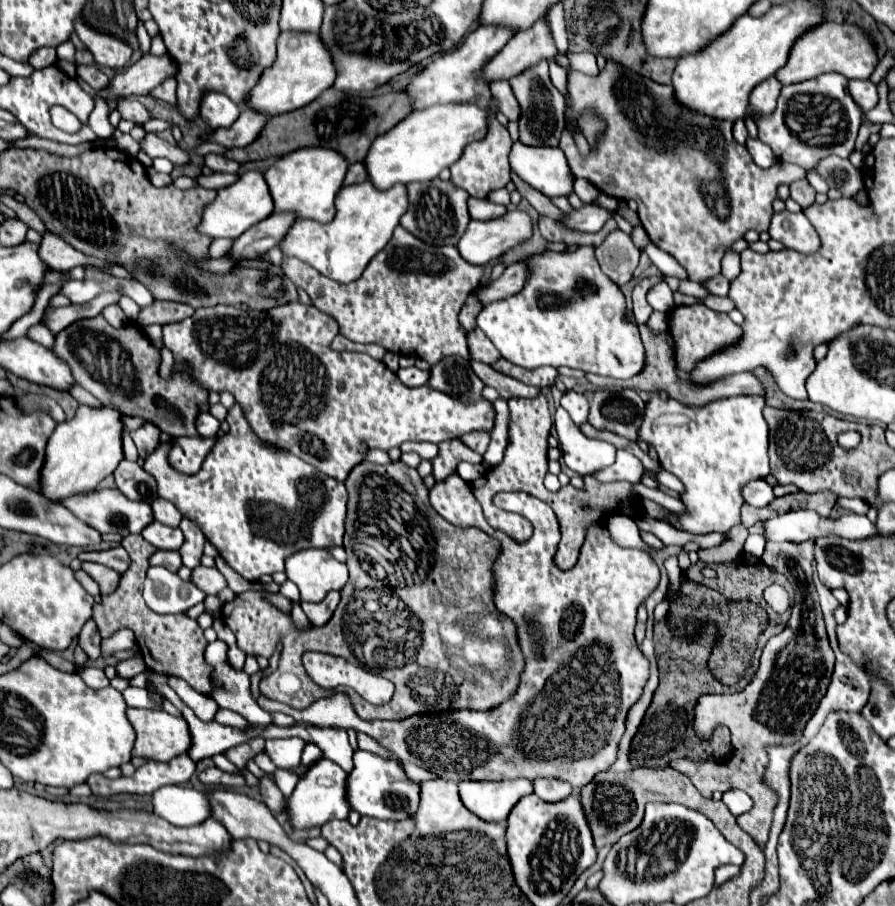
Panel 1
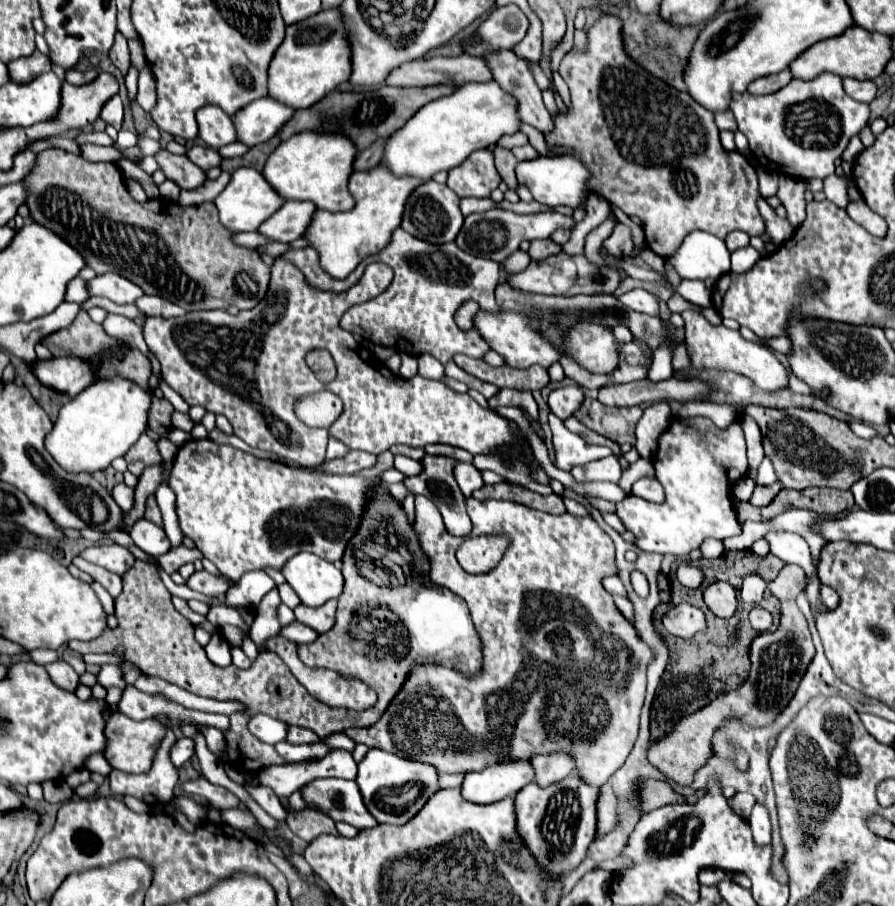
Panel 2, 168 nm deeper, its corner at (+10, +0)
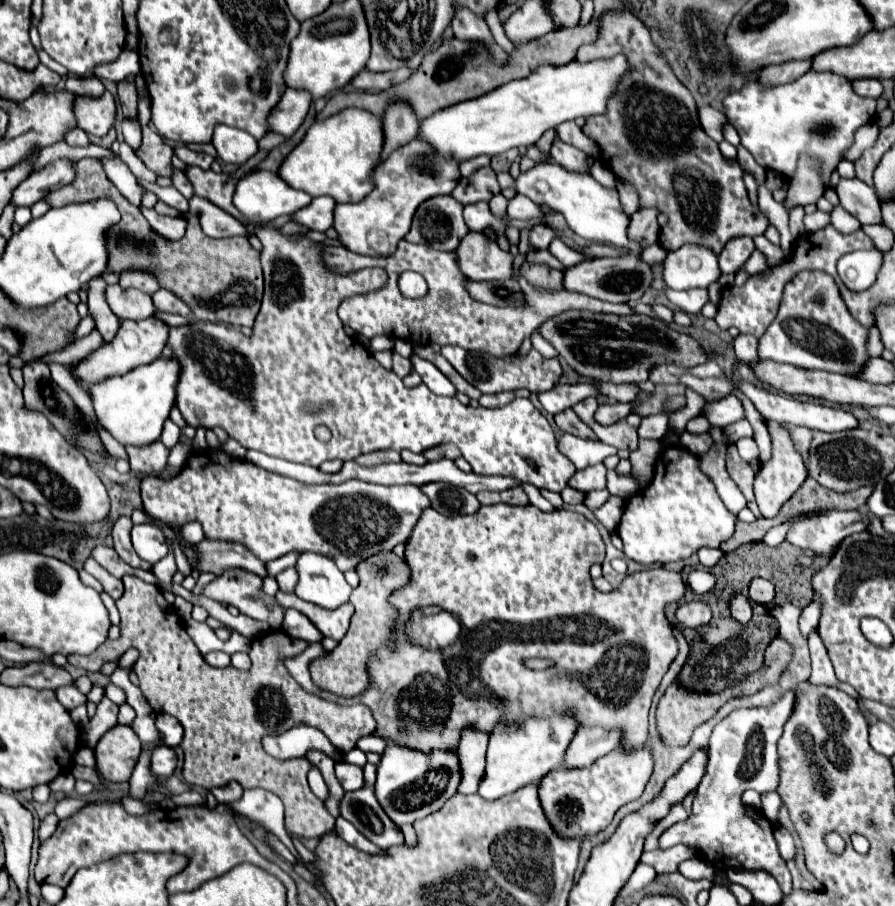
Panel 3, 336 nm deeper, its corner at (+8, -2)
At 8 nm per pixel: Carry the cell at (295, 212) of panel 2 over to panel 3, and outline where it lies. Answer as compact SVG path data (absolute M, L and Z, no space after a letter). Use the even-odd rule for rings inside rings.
M318 196L308 206L300 208L296 214L292 214L292 220L308 230L326 232L332 226L332 208L334 206L336 204L332 204L332 200L328 200L328 196Z

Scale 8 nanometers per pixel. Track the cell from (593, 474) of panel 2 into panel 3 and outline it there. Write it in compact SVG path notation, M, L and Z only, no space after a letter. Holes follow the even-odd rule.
M594 464L594 466L588 466L584 470L578 470L570 480L568 484L576 490L582 490L582 492L592 492L592 490L604 490L606 488L606 466L604 464Z

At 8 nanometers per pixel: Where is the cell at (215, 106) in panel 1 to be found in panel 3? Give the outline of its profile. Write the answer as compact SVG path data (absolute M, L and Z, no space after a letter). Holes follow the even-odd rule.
M218 124L214 128L212 144L218 150L218 156L224 162L232 162L232 164L244 164L250 156L258 152L258 144L248 132L224 124Z

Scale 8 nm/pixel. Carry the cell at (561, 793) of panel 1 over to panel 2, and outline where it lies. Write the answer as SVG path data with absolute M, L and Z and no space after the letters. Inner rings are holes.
M564 752L540 754L532 758L532 766L536 772L536 784L550 786L574 772L574 756Z

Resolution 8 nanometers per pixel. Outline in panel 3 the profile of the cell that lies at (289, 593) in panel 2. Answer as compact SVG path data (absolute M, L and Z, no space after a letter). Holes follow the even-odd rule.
M288 568L288 570L284 570L282 574L278 574L276 580L278 580L278 586L280 586L282 592L294 594L294 586L296 586L296 582L298 582L298 580L296 580L296 570L294 570L294 568Z

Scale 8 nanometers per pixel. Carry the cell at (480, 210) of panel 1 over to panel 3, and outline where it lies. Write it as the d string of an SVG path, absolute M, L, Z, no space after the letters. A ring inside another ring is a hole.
M476 202L476 204L468 204L464 206L464 220L468 224L470 230L474 232L482 232L484 228L494 228L496 234L498 234L498 244L500 248L508 250L510 244L504 236L504 224L498 222L492 214L490 214L490 208L488 202Z

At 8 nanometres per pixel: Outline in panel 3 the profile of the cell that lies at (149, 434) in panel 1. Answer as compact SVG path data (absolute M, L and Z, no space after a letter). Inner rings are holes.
M156 440L150 446L144 446L144 448L128 446L126 454L128 454L128 460L130 460L132 472L140 476L138 480L142 480L144 476L156 478L166 468L170 450L160 440Z

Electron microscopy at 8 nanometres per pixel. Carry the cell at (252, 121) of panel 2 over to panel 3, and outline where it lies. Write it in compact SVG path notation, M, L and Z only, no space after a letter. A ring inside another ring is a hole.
M286 88L280 102L268 114L270 132L290 138L302 124L306 112L310 108L310 102L312 102L312 98L308 96L308 92Z

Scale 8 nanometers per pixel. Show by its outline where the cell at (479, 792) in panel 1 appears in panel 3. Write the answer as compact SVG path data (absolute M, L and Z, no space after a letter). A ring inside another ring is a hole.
M572 716L558 718L528 718L522 726L498 724L490 734L488 756L486 756L486 772L478 784L478 794L484 800L496 800L518 788L542 780L550 770L558 768L562 762L562 754L576 734L576 722Z

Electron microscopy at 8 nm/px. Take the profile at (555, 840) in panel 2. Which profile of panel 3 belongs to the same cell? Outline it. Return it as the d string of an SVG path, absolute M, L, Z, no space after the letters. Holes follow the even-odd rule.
M648 748L634 752L612 750L610 754L596 760L590 768L562 770L556 768L544 776L538 784L540 806L550 820L554 832L562 838L590 838L604 830L616 810L628 802L634 802L644 792L644 786L652 774L652 756Z

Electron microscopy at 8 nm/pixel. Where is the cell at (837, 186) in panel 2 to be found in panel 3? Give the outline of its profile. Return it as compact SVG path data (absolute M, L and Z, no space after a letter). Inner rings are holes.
M840 204L834 206L834 210L830 212L830 216L832 216L832 226L834 226L836 230L844 232L844 234L854 232L854 230L860 230L860 226L862 226L862 224L860 224L856 218L852 218Z

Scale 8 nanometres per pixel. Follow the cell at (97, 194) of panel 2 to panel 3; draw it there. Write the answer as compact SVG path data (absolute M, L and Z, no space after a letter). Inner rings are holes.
M84 158L74 164L76 178L64 188L50 192L44 200L52 208L90 202L98 198L112 200L122 220L108 228L106 232L106 252L108 252L108 272L122 274L126 270L140 270L150 272L158 278L160 288L170 290L176 294L184 304L190 306L192 316L196 320L206 322L226 322L234 326L248 326L252 328L256 312L260 310L262 300L262 266L260 266L260 252L250 244L246 236L232 236L232 238L208 238L196 216L190 216L188 228L184 238L180 240L166 240L158 232L150 228L138 206L130 204L116 186L108 180L102 164L96 158Z

